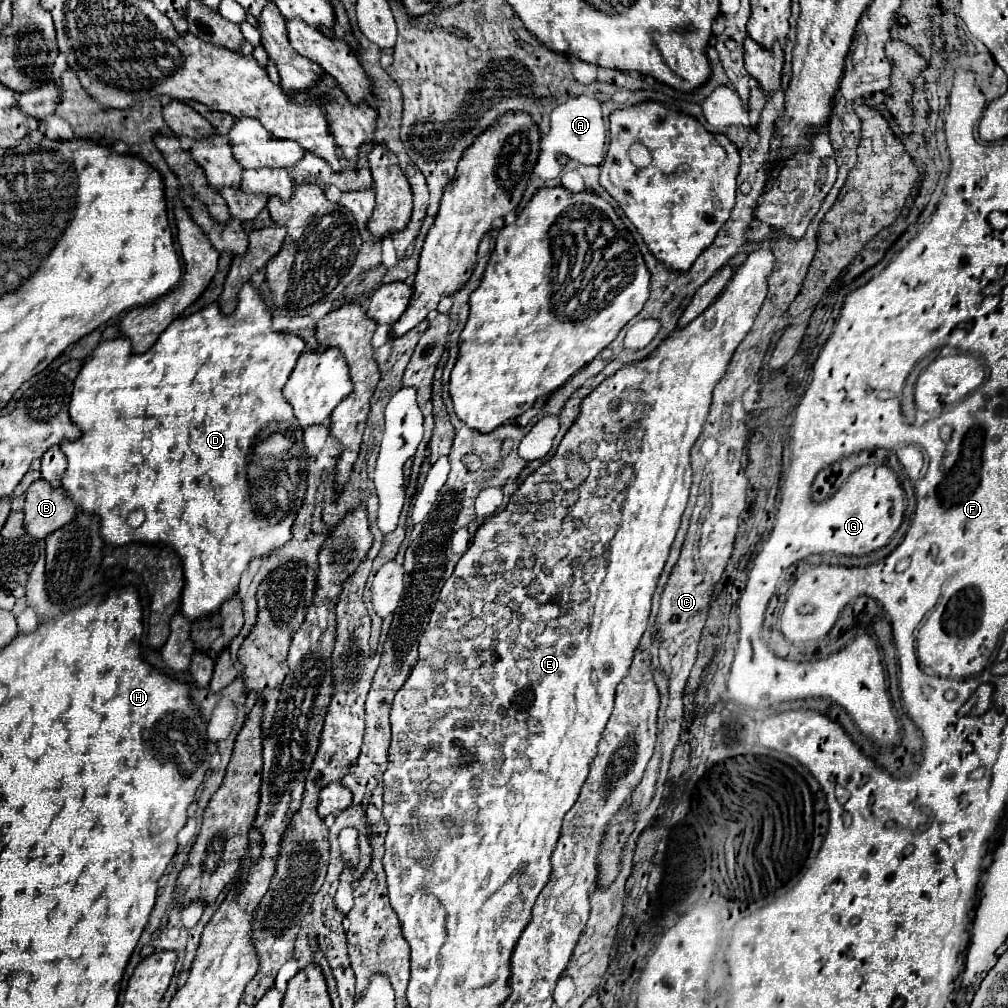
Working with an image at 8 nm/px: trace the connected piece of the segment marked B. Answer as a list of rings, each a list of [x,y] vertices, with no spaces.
[[[40,478],[28,488],[22,512],[26,532],[36,540],[44,540],[76,518],[76,504],[64,496],[62,488],[52,488]]]

